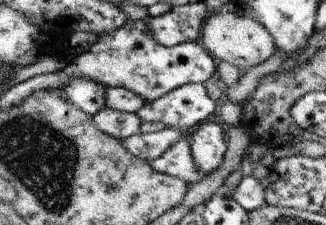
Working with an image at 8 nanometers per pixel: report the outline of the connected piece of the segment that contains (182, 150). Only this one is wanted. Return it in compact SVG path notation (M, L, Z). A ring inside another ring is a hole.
M188 135L182 137L166 150L162 157L150 161L154 170L172 177L184 179L186 184L194 185L205 180L205 174L199 171L191 152L191 140Z

